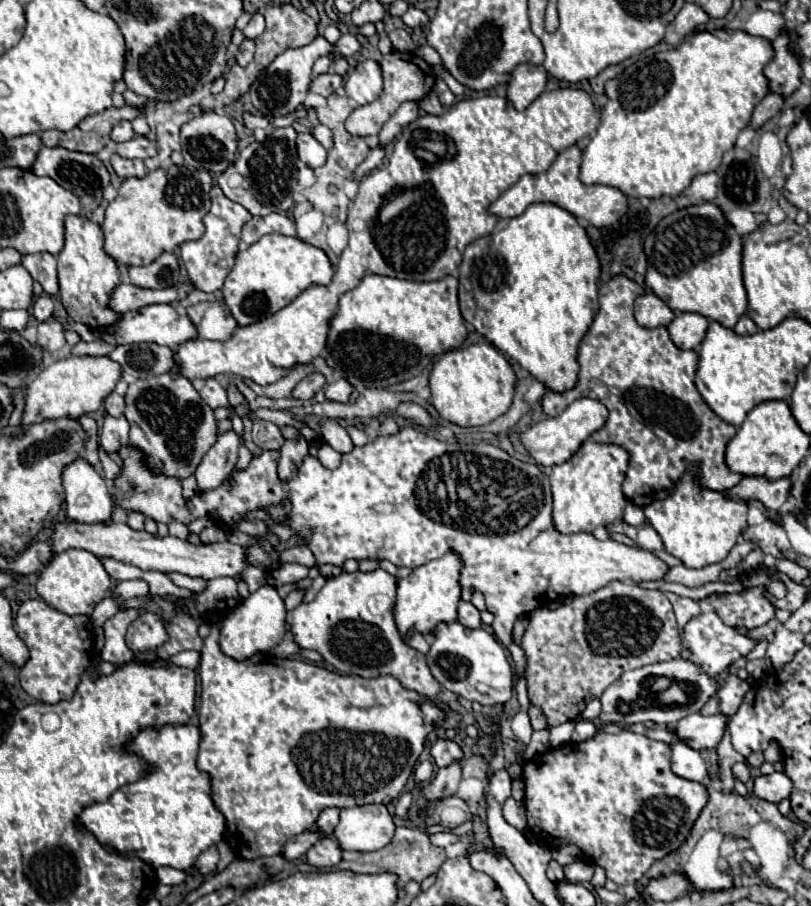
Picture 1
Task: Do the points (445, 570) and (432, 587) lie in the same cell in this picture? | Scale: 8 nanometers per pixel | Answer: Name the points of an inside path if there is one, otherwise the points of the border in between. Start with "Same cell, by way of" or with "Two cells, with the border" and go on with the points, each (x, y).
Same cell, by way of (441, 580)

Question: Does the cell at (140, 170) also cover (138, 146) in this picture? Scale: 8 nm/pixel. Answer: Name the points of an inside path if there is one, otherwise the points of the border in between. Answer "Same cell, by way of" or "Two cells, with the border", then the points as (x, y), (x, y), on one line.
Two cells, with the border (112, 151), (117, 152), (119, 155), (121, 155), (121, 157), (126, 157), (127, 159), (139, 158), (144, 160)

